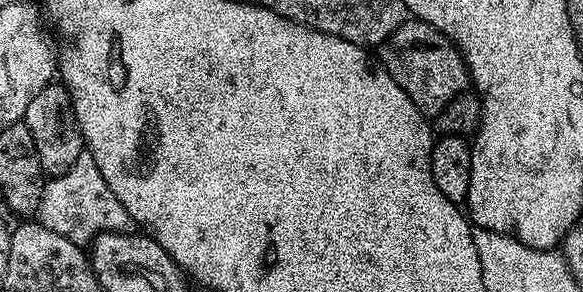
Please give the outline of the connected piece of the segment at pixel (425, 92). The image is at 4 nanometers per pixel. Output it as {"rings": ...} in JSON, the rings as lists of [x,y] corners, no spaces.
{"rings":[[[402,22],[400,28],[396,28],[396,32],[388,35],[381,46],[377,47],[376,58],[381,69],[386,70],[388,76],[400,84],[400,88],[404,88],[412,104],[416,104],[418,111],[430,120],[434,120],[437,114],[445,115],[451,105],[449,102],[457,94],[464,93],[466,86],[468,90],[472,82],[466,61],[457,46],[427,22]]]}

